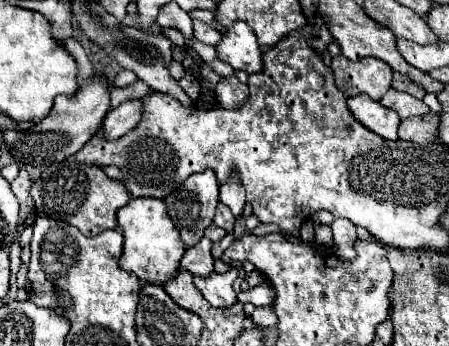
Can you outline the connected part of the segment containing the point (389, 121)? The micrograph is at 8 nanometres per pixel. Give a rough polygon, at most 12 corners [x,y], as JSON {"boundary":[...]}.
{"boundary":[[363,94],[347,108],[371,132],[397,140],[401,120]]}

